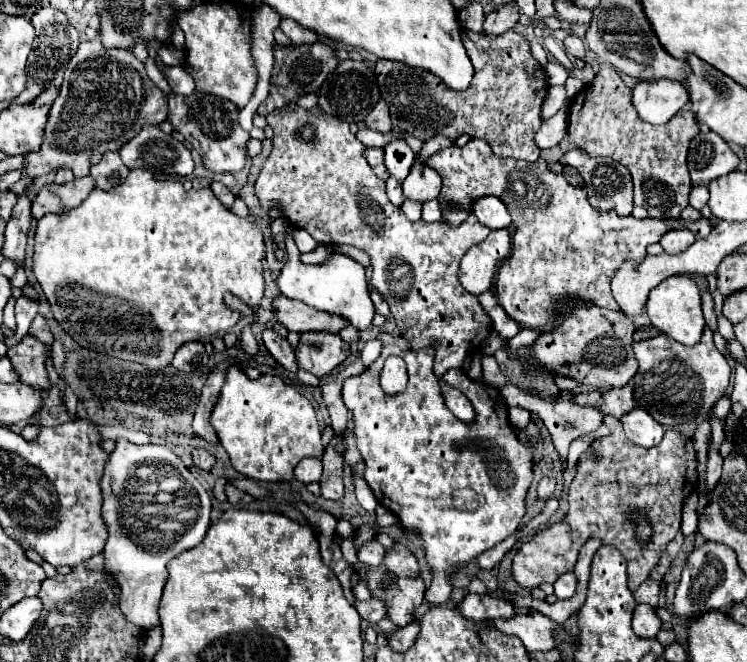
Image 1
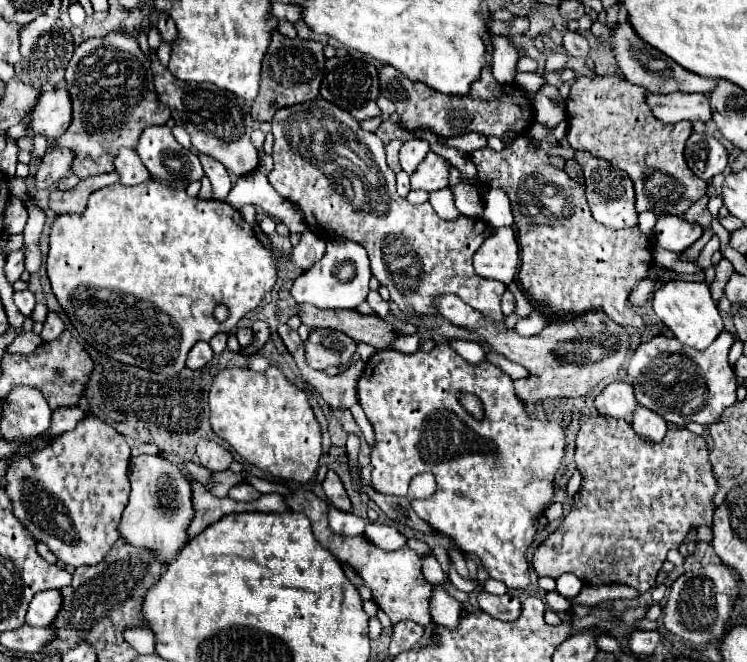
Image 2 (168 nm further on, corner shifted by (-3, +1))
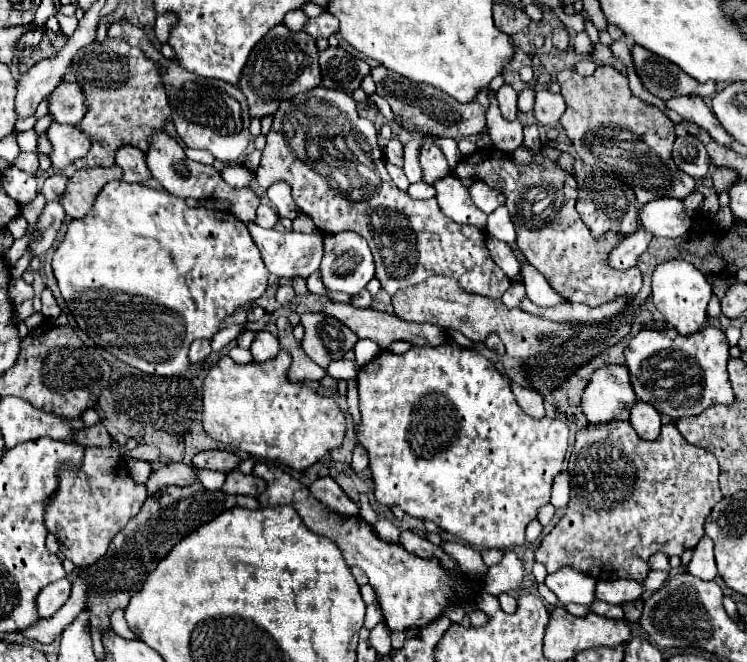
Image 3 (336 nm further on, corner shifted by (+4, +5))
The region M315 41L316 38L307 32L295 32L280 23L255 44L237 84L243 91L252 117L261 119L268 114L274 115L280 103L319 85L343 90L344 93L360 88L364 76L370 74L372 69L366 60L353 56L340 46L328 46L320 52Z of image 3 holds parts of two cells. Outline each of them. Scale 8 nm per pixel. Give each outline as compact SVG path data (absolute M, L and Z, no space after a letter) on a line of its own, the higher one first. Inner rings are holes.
M280 23L255 44L237 84L243 91L252 117L261 119L268 114L274 115L280 103L322 85L320 51L315 41L316 38L307 32L295 32Z
M328 46L326 50L321 51L319 64L322 86L343 90L344 93L351 93L360 88L364 76L370 74L372 69L366 60L353 56L340 46Z

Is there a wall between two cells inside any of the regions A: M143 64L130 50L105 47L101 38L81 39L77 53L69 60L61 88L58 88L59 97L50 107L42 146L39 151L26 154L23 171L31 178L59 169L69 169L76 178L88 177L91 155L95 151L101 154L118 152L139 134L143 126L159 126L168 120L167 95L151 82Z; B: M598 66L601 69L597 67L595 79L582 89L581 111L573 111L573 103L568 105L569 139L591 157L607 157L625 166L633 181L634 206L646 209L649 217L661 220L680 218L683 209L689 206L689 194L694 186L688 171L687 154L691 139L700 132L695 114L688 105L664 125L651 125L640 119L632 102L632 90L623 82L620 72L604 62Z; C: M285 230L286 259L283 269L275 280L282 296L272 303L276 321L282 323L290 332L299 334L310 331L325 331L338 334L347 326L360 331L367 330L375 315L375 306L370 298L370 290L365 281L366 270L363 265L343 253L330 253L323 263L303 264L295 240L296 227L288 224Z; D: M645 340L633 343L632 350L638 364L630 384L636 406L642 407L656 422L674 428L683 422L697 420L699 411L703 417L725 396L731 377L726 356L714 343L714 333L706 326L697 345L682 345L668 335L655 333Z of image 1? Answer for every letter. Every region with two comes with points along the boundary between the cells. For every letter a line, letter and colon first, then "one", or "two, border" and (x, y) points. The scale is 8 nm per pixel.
A: one
B: one
C: two, border (282, 296), (302, 301), (318, 310), (341, 315), (349, 321), (350, 325)
D: one

